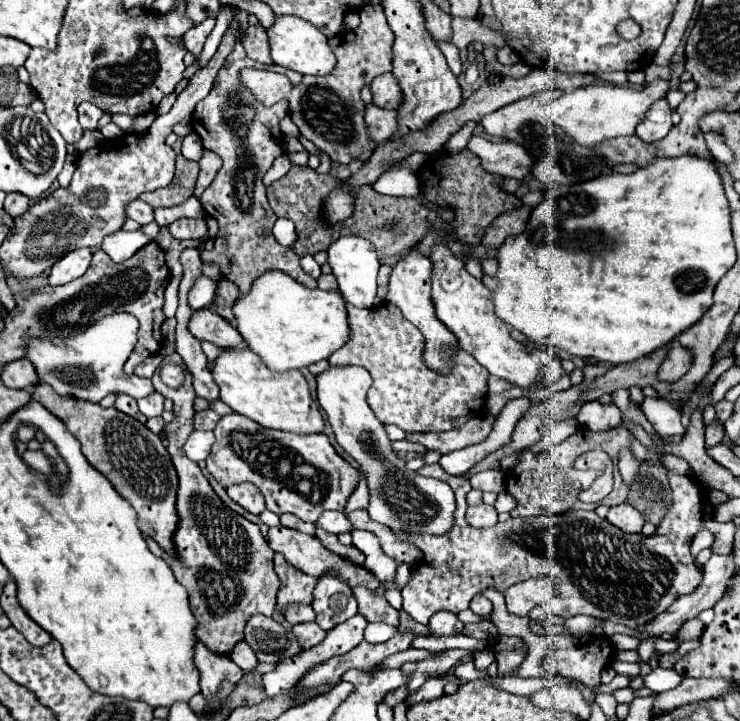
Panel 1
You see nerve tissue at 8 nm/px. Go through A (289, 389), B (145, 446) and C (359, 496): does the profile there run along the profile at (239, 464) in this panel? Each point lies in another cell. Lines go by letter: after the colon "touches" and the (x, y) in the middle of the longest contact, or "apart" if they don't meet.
A: touches (275, 428)
B: apart
C: touches (351, 494)

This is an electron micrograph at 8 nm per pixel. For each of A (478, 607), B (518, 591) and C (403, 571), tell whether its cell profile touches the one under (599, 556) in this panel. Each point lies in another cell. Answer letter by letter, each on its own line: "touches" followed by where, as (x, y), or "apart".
A: touches (472, 598)
B: touches (539, 576)
C: touches (407, 582)

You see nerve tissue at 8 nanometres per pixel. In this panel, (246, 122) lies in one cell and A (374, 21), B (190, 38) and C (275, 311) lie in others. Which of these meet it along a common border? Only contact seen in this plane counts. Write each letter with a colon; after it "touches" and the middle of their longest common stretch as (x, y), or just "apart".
A: touches (288, 106)
B: apart
C: touches (282, 272)

